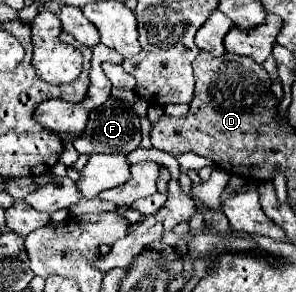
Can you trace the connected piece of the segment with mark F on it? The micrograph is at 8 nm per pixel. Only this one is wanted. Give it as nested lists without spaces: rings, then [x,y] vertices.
[[[110,97],[104,105],[100,105],[98,109],[92,109],[92,113],[88,117],[88,125],[86,125],[84,135],[80,139],[76,139],[72,145],[78,149],[78,153],[84,153],[84,155],[112,153],[112,151],[130,153],[130,151],[134,151],[140,145],[140,141],[142,141],[140,117],[132,109],[132,105],[128,105],[122,99]]]

